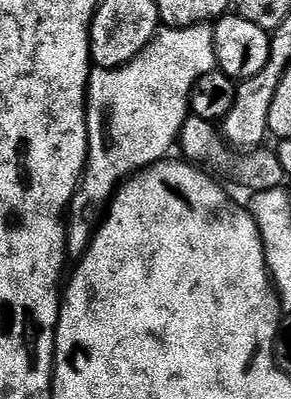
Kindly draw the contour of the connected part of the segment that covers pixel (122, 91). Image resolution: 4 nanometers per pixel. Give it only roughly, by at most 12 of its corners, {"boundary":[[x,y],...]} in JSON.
{"boundary":[[210,24],[92,68],[87,167],[65,217],[86,253],[128,177],[176,148]]}

